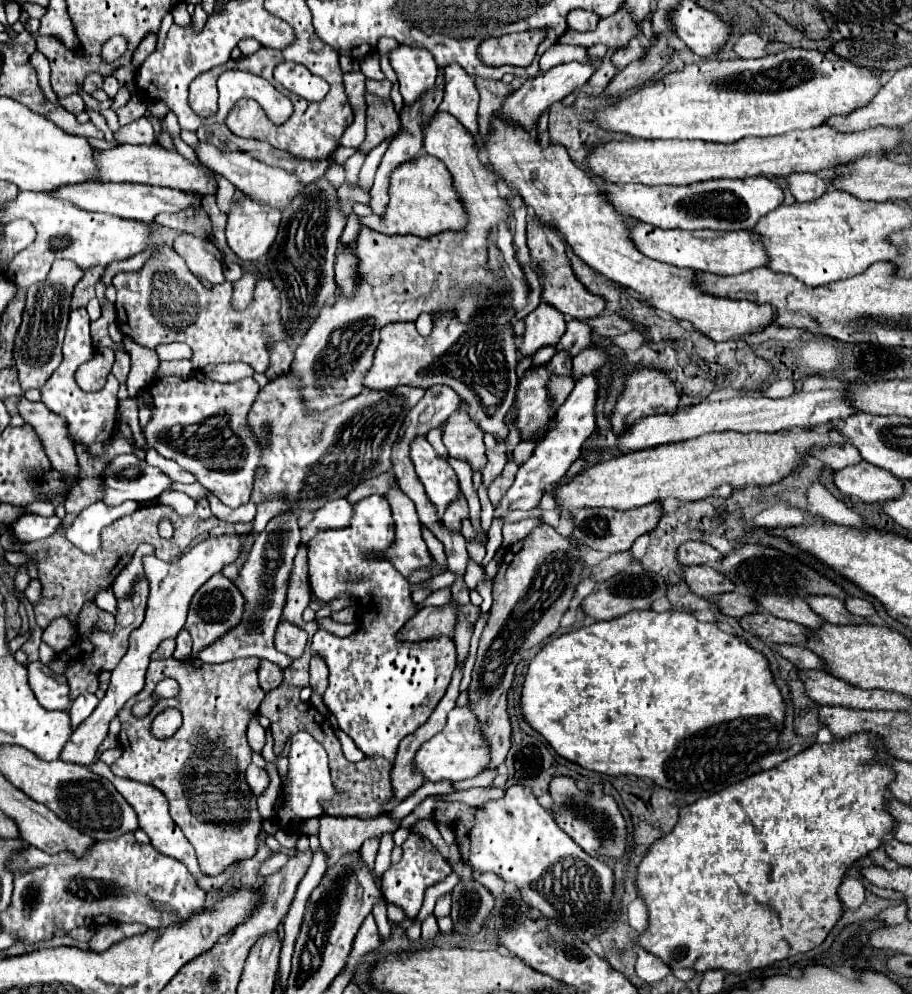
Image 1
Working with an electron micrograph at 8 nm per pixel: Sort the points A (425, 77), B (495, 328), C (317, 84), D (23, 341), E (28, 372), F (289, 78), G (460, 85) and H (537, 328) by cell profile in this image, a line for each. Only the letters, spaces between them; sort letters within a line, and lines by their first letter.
A
B
C F
D E
G
H

